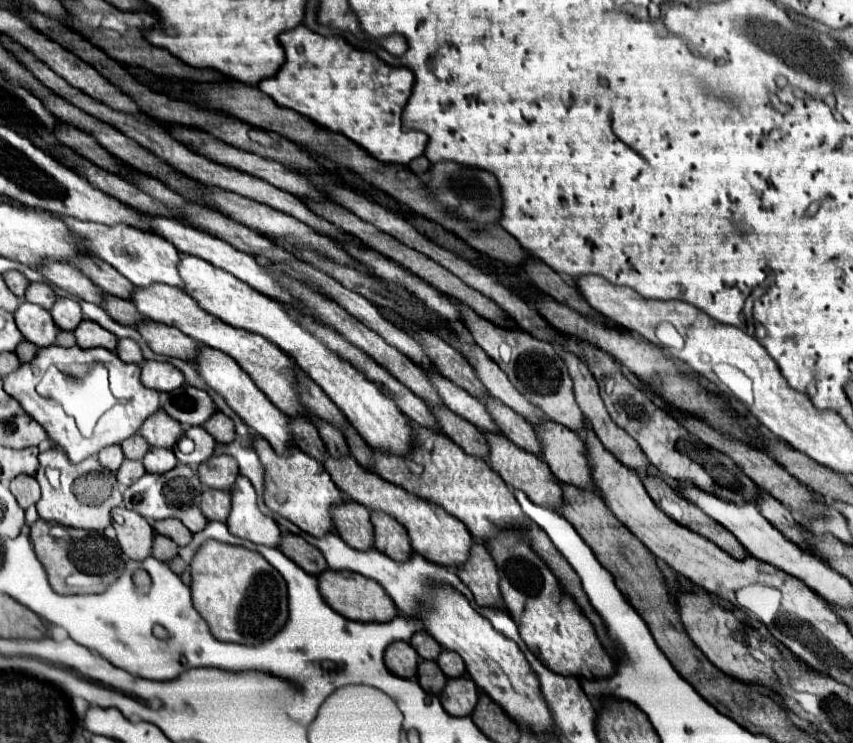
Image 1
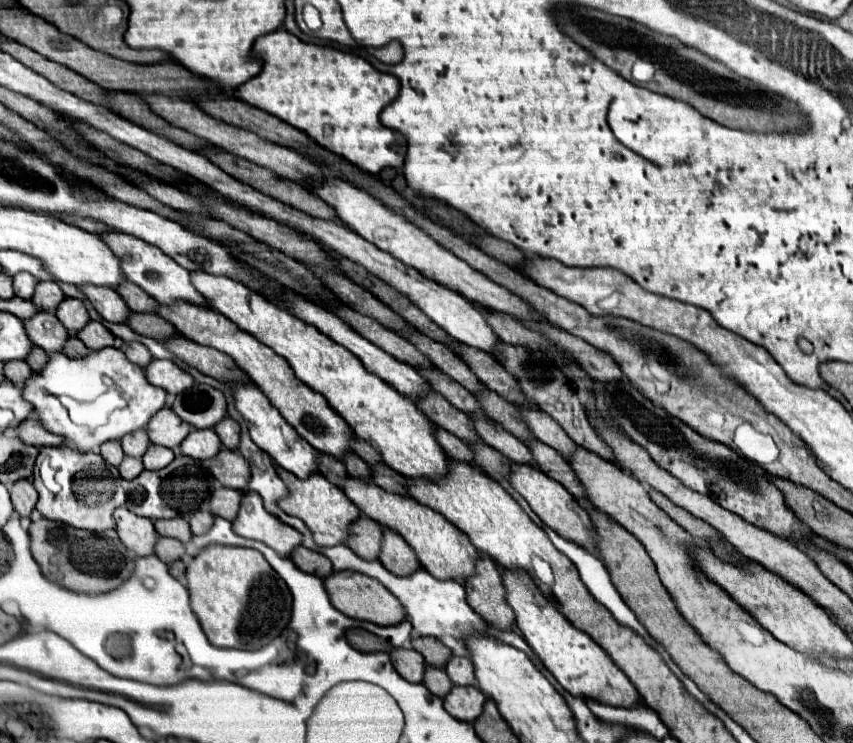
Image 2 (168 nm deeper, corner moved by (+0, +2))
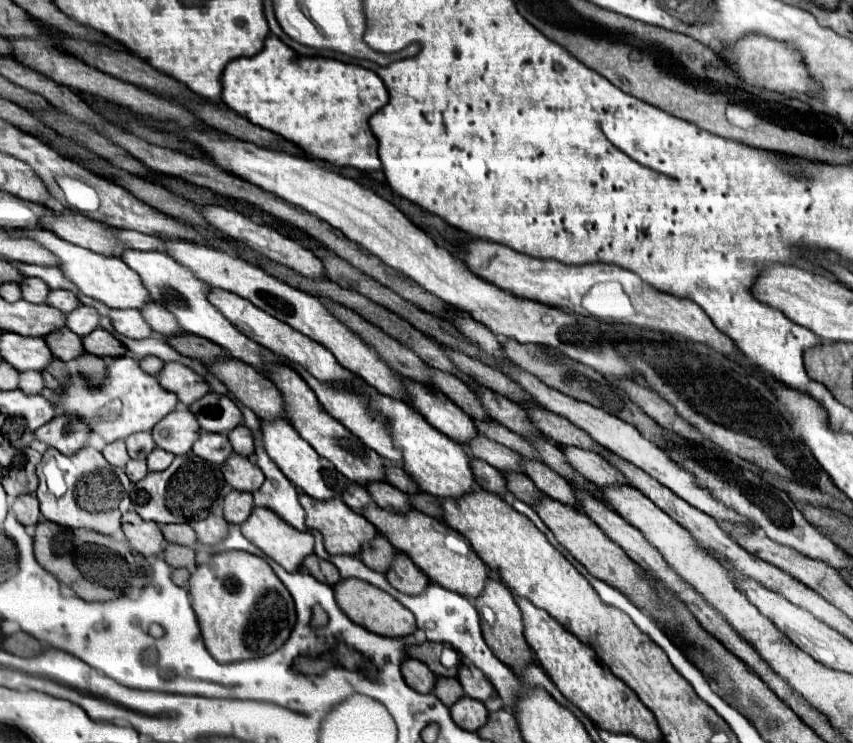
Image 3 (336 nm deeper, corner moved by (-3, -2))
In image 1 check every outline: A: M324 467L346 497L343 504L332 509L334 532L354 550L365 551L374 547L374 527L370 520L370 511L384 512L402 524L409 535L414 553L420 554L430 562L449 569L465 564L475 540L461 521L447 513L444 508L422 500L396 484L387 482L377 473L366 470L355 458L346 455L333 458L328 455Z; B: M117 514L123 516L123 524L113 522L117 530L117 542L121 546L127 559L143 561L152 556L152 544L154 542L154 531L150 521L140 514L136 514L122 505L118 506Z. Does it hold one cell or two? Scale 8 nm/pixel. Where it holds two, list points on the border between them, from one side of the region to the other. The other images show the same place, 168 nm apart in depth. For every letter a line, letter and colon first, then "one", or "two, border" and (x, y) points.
A: two, border (346, 499), (349, 498), (360, 503), (369, 511)
B: one

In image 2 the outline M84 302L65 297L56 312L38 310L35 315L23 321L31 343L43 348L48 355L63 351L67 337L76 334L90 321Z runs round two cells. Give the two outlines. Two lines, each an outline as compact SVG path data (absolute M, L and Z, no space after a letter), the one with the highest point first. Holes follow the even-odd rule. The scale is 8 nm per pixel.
M65 297L56 308L55 316L59 322L69 330L71 334L76 334L90 321L88 310L84 302L75 298Z
M38 310L35 315L23 321L27 337L31 343L39 348L43 348L48 355L63 351L67 337L71 334L55 313Z

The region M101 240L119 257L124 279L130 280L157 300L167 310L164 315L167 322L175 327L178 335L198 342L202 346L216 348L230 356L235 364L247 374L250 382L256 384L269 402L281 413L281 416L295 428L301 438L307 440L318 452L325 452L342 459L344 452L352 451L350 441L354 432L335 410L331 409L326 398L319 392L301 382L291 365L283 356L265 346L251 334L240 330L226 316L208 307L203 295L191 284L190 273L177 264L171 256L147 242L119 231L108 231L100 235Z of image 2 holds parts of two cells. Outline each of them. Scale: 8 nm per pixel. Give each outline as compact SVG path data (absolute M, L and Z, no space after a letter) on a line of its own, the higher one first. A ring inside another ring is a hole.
M108 231L108 233L100 235L100 237L115 256L119 257L124 279L135 283L149 296L152 296L154 300L157 300L160 306L164 307L177 300L185 300L199 306L207 305L203 295L191 284L190 273L177 264L171 256L164 254L159 247L148 244L141 238L119 231Z
M177 300L164 306L164 315L167 322L175 327L178 335L189 338L192 342L198 342L202 346L216 348L230 356L235 364L247 374L250 382L256 384L265 394L269 402L281 413L281 416L295 428L301 438L307 440L318 452L325 452L335 458L342 459L344 452L352 451L350 441L354 432L335 410L331 409L326 398L319 392L309 388L301 382L291 365L283 356L276 354L272 348L265 346L251 334L240 330L236 324L232 324L226 316L213 308L191 304L185 300Z

